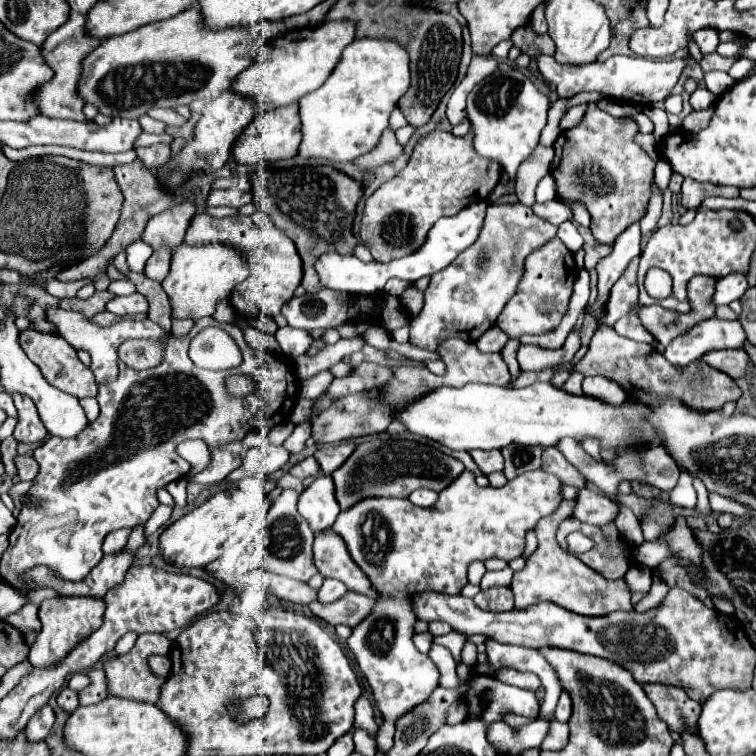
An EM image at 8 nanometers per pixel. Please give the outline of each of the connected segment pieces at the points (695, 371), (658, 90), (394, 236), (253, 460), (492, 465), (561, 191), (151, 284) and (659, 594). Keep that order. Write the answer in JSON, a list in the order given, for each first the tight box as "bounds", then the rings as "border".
[{"bounds":[575,325,741,411],"border":[[[601,325],[597,329],[585,357],[575,365],[575,371],[581,371],[585,375],[603,375],[619,383],[629,397],[633,395],[645,401],[645,405],[657,405],[661,397],[677,397],[677,401],[685,401],[689,409],[705,411],[721,409],[725,403],[737,401],[741,397],[741,389],[731,377],[727,377],[727,373],[721,373],[719,369],[705,365],[705,361],[695,361],[688,367],[679,368],[669,363],[651,345],[617,335],[617,331],[611,325]]]},{"bounds":[537,55,685,105],"border":[[[541,55],[537,59],[541,75],[557,85],[557,93],[579,93],[579,91],[597,91],[611,99],[621,99],[637,105],[657,103],[669,97],[671,89],[675,87],[685,61],[673,59],[673,61],[657,61],[647,57],[627,57],[627,55],[613,55],[605,63],[589,63],[589,65],[559,65],[553,57]]]},{"bounds":[359,131,501,261],"border":[[[441,131],[429,133],[415,145],[407,167],[365,199],[359,239],[375,261],[391,261],[413,253],[423,245],[427,231],[437,219],[457,215],[469,203],[487,199],[499,183],[501,165],[479,157],[471,139],[471,133],[465,137],[453,137]]]},{"bounds":[229,445,289,481],"border":[[[267,445],[267,447],[249,449],[247,455],[245,455],[245,459],[243,459],[243,465],[237,471],[233,471],[229,475],[229,479],[237,481],[243,475],[255,475],[255,473],[271,475],[277,469],[281,469],[287,463],[287,459],[289,459],[289,451],[285,451],[283,447]]]},{"bounds":[469,449,503,475],"border":[[[473,449],[469,451],[477,467],[481,469],[483,475],[489,475],[493,471],[503,471],[503,457],[499,451],[483,451],[483,449]]]},{"bounds":[551,103,655,245],"border":[[[589,103],[583,121],[573,129],[563,131],[553,145],[555,157],[551,163],[551,175],[557,183],[557,197],[583,201],[591,213],[593,237],[605,245],[613,245],[615,237],[619,237],[629,225],[643,219],[643,215],[647,213],[649,199],[653,195],[651,185],[653,185],[655,161],[633,141],[635,133],[637,133],[637,125],[633,121],[611,117],[601,109],[597,109],[595,103]]]},{"bounds":[127,273,171,335],"border":[[[131,273],[127,279],[137,287],[137,291],[141,291],[147,297],[147,301],[149,301],[147,317],[151,321],[155,321],[157,325],[161,325],[169,335],[171,333],[171,305],[169,305],[169,297],[163,291],[161,283],[153,281],[145,275],[135,275],[135,273]]]},{"bounds":[635,569,669,611],"border":[[[653,569],[653,585],[651,585],[651,591],[639,601],[639,605],[637,605],[635,609],[639,609],[639,611],[647,611],[647,609],[659,605],[659,603],[665,599],[667,591],[669,591],[669,585],[667,585],[667,583],[661,579],[661,575]]]}]

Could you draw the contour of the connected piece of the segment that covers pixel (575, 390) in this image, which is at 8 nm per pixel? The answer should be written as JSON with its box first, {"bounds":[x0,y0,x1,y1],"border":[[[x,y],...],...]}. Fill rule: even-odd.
{"bounds":[561,372,584,395],"border":[[[573,372],[573,375],[571,375],[566,383],[563,384],[561,389],[565,392],[570,392],[570,394],[574,395],[582,395],[582,381],[584,379],[584,375],[581,373]]]}

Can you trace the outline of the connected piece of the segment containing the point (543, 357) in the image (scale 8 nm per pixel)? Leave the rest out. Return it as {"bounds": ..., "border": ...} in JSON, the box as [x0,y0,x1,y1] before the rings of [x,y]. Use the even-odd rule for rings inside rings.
{"bounds":[517,329,581,371],"border":[[[579,329],[571,331],[565,345],[561,349],[549,351],[535,345],[521,345],[517,351],[517,361],[523,371],[543,371],[543,369],[559,369],[565,363],[571,363],[575,353],[581,347]]]}

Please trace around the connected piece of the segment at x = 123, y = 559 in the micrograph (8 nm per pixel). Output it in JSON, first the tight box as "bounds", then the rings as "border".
{"bounds":[33,551,133,599],"border":[[[121,551],[115,555],[104,555],[99,563],[99,571],[91,571],[85,581],[61,581],[55,579],[51,571],[33,571],[35,581],[51,581],[57,591],[75,591],[75,597],[97,597],[101,599],[109,589],[115,589],[125,579],[127,569],[133,563],[133,555],[128,551]]]}

